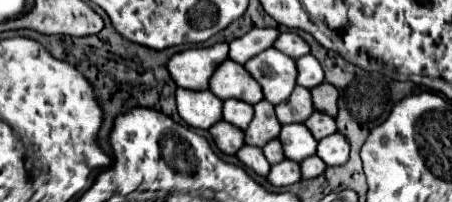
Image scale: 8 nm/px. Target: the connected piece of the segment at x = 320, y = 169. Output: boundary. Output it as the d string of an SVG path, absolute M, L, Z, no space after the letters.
M309 156L309 158L305 158L303 162L301 162L301 176L303 178L317 178L317 176L321 176L323 172L325 172L325 162L321 162L321 158L317 158L317 156Z

